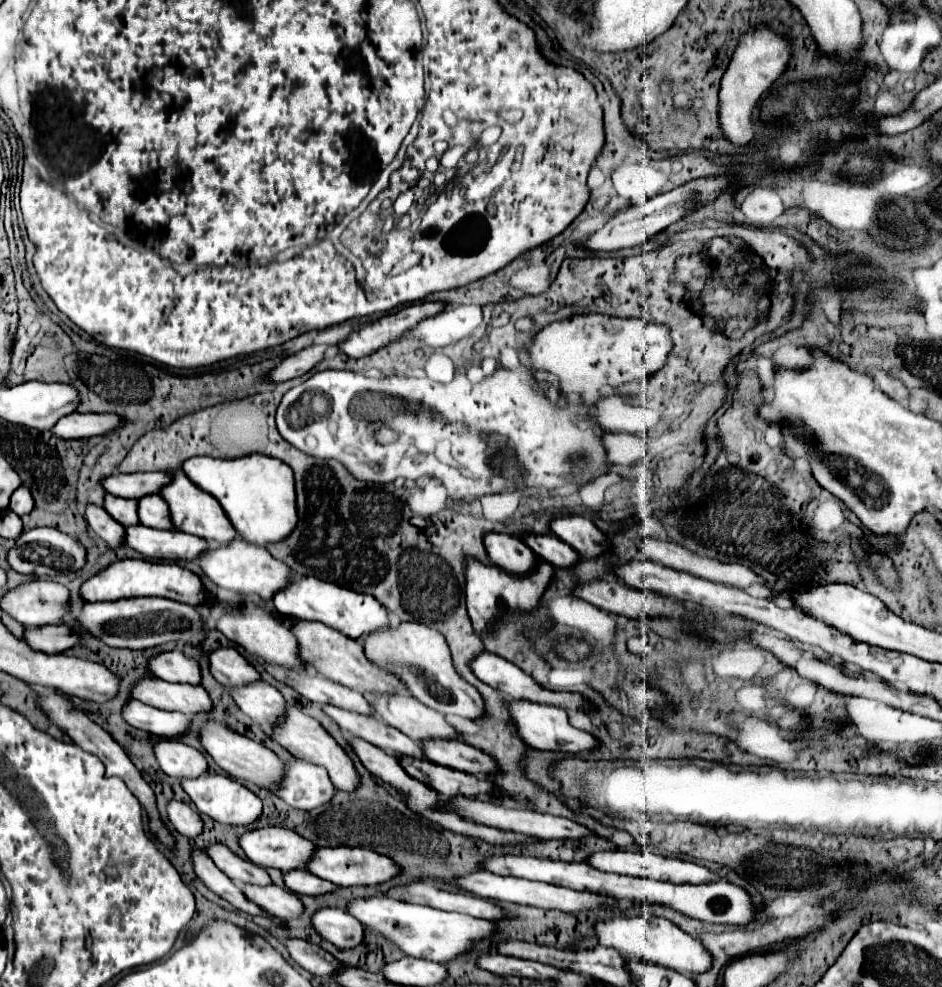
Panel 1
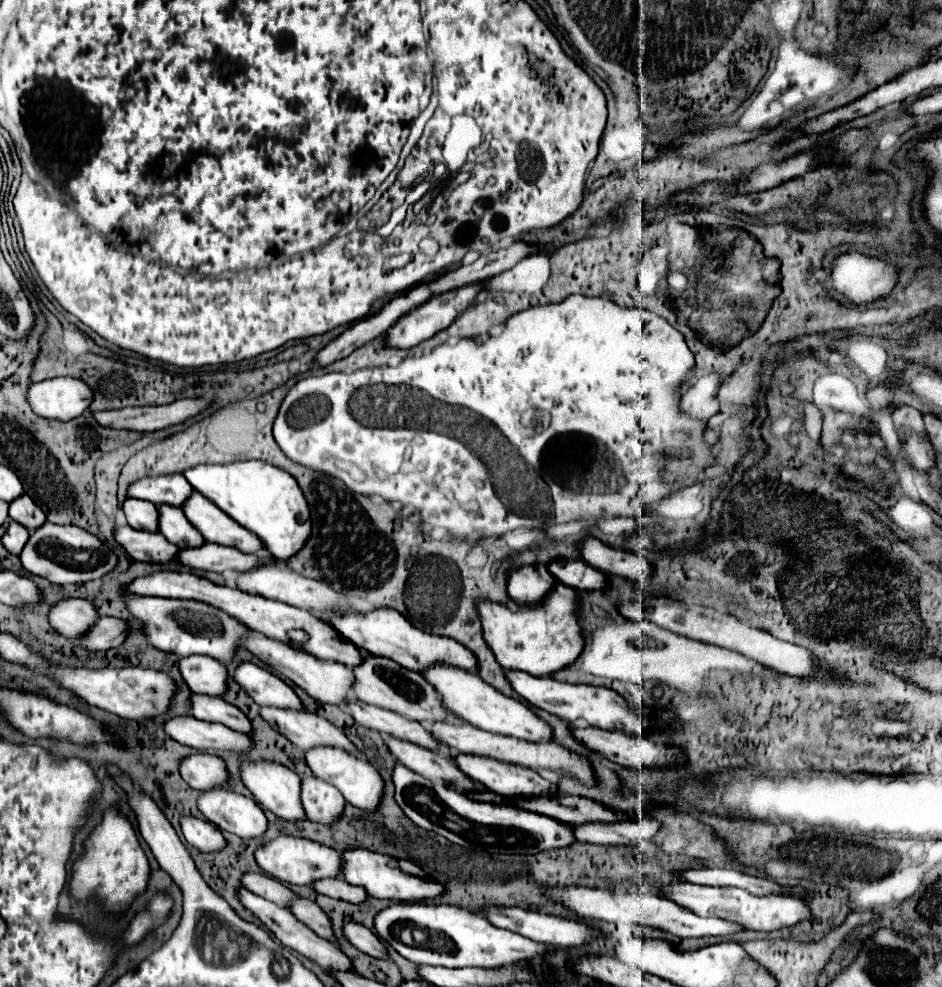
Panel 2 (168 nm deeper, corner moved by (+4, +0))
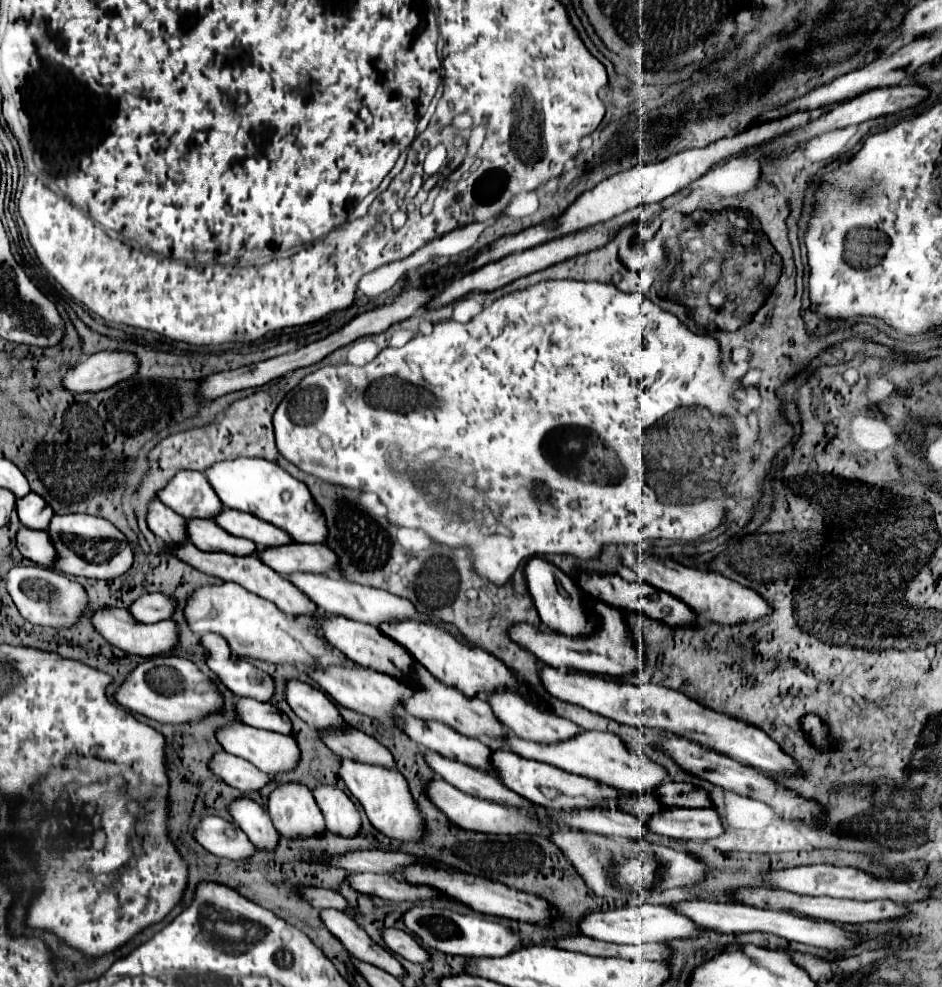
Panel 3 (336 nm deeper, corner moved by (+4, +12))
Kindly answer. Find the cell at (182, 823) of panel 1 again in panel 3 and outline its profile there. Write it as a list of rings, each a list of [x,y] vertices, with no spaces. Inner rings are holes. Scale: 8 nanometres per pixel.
[[[207,816],[201,820],[197,832],[197,842],[215,856],[229,858],[229,860],[245,860],[255,854],[255,846],[247,840],[245,832],[237,828],[237,824],[227,822],[217,816]]]

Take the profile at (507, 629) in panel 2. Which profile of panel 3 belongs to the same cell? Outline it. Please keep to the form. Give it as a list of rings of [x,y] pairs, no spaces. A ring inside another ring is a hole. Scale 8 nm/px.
[[[589,600],[589,606],[599,616],[599,630],[589,638],[569,638],[557,632],[545,632],[539,634],[539,630],[531,624],[515,624],[509,630],[509,636],[525,646],[529,652],[533,652],[541,662],[553,666],[553,668],[567,668],[567,670],[579,670],[589,674],[601,674],[611,678],[621,678],[635,674],[643,668],[643,658],[647,652],[647,644],[641,638],[635,638],[633,632],[627,626],[625,614],[617,608],[611,608],[607,604],[601,604],[597,600]]]

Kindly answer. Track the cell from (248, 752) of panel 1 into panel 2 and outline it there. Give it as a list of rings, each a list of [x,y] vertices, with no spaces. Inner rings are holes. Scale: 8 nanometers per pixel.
[[[275,760],[241,762],[241,780],[251,790],[255,800],[285,820],[303,818],[299,804],[301,778],[287,766]]]

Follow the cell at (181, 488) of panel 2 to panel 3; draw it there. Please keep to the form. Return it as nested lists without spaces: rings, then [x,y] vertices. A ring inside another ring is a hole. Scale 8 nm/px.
[[[179,472],[165,490],[159,492],[159,500],[179,516],[187,520],[205,518],[215,520],[223,510],[223,504],[203,472]]]

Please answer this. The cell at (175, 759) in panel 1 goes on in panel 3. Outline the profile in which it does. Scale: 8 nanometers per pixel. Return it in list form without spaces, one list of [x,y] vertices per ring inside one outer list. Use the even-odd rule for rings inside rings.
[[[225,750],[217,752],[209,766],[217,776],[221,776],[229,786],[237,788],[241,794],[259,792],[263,786],[267,786],[275,780],[275,776],[257,770],[247,760],[237,758],[233,754],[227,754]]]

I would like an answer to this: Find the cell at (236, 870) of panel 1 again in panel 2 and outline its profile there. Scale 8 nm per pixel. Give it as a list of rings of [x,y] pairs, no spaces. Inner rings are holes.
[[[245,872],[241,874],[241,884],[243,888],[255,892],[257,896],[271,900],[281,906],[289,906],[289,900],[295,898],[295,894],[277,878],[267,876],[267,874],[255,874],[255,872]]]

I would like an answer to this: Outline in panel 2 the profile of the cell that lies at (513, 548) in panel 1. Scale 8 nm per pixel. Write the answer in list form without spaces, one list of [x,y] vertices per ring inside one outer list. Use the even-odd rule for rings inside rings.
[[[545,564],[511,568],[507,576],[507,594],[513,600],[537,600],[545,588],[553,588],[555,576]]]

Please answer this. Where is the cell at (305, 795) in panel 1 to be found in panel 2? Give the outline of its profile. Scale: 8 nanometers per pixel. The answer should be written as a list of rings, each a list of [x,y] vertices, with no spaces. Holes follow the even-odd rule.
[[[305,776],[301,780],[301,806],[309,820],[331,824],[343,812],[345,798],[329,782],[317,776]]]

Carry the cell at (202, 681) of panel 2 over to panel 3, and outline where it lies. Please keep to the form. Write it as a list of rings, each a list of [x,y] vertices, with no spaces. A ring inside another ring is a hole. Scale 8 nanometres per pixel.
[[[207,632],[203,634],[203,646],[207,648],[207,666],[219,676],[219,680],[235,694],[253,698],[259,702],[269,702],[275,692],[273,678],[249,664],[247,660],[239,660],[221,634]]]

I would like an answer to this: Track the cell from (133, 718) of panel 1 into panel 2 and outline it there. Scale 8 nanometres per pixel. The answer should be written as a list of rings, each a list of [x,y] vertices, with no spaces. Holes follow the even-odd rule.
[[[173,716],[163,724],[163,732],[173,740],[193,746],[195,750],[237,750],[245,752],[251,746],[247,734],[235,732],[223,724],[195,720],[191,716]]]

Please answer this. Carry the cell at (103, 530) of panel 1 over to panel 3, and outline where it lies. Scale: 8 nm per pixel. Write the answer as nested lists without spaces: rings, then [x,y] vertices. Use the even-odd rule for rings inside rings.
[[[185,542],[183,546],[179,546],[177,550],[167,550],[167,552],[173,552],[177,558],[181,558],[183,562],[191,564],[193,568],[209,574],[209,576],[215,576],[215,578],[221,578],[225,582],[235,582],[243,588],[247,588],[249,592],[257,594],[257,596],[263,596],[271,602],[277,604],[277,608],[281,608],[285,614],[289,616],[307,616],[307,618],[321,618],[323,614],[319,612],[319,608],[315,606],[313,600],[309,600],[293,582],[289,582],[285,576],[277,574],[273,568],[269,568],[267,564],[263,564],[261,560],[257,560],[257,556],[229,556],[229,554],[223,554],[223,552],[201,552],[199,548],[195,548],[191,542]]]

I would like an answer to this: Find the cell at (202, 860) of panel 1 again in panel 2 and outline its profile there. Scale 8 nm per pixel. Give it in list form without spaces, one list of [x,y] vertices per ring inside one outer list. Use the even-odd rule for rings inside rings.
[[[239,888],[239,890],[237,890],[237,898],[239,898],[239,902],[241,902],[253,916],[257,916],[257,918],[267,926],[267,930],[269,930],[285,948],[291,948],[291,950],[295,950],[295,952],[307,956],[309,960],[317,962],[321,968],[351,970],[349,958],[347,958],[343,952],[339,952],[339,948],[337,948],[335,944],[331,944],[329,940],[317,936],[317,934],[311,932],[309,928],[305,928],[305,924],[301,924],[295,916],[291,916],[291,912],[289,912],[287,908],[281,908],[281,906],[277,906],[277,904],[273,904],[273,902],[269,902],[269,900],[261,898],[261,896],[253,894],[253,892],[249,892],[249,890],[245,890],[245,888]]]

